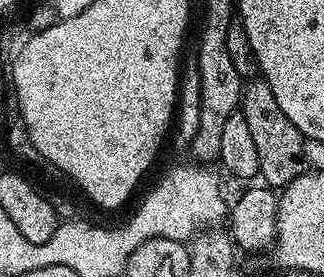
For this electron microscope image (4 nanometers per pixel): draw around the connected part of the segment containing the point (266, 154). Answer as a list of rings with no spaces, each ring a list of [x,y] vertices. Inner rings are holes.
[[[257,77],[243,84],[239,110],[246,117],[250,138],[258,148],[259,178],[273,189],[282,189],[303,175],[306,170],[304,134],[296,128],[294,121],[290,121],[290,117],[286,117],[286,113],[282,113],[282,108],[274,97],[274,89],[270,89],[263,78]]]

